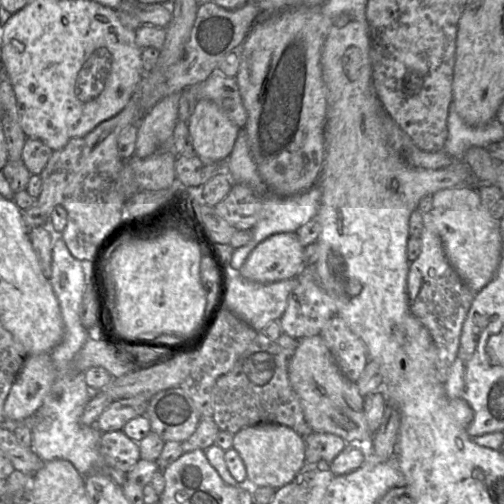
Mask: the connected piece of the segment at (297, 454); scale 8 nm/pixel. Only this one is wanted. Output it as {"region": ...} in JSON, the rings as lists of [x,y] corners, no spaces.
{"region":[[[259,423],[234,434],[233,445],[242,458],[251,487],[268,486],[274,489],[290,483],[305,465],[305,438],[288,426],[277,423]]]}

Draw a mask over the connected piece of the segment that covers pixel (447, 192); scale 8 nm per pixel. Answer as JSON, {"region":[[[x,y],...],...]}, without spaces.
{"region":[[[462,185],[440,190],[432,195],[433,207],[429,212],[438,229],[446,257],[461,280],[474,293],[482,290],[495,277],[502,253],[502,236],[499,221],[482,206],[476,188]]]}

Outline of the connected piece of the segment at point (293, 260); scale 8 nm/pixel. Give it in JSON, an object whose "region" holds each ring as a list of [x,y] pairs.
{"region":[[[284,232],[274,234],[263,240],[253,249],[253,251],[248,255],[248,257],[246,258],[246,260],[244,261],[243,265],[241,266],[238,272],[231,272],[231,273],[238,273],[246,280],[259,283],[273,283],[281,280],[296,278],[299,271],[303,267],[303,254],[304,254],[304,247],[300,244],[298,240],[297,232],[296,233]]]}

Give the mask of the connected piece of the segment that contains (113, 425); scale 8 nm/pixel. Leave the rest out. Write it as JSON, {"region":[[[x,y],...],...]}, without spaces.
{"region":[[[137,397],[114,400],[100,415],[96,427],[102,433],[121,431],[131,419],[146,415],[148,402]]]}

